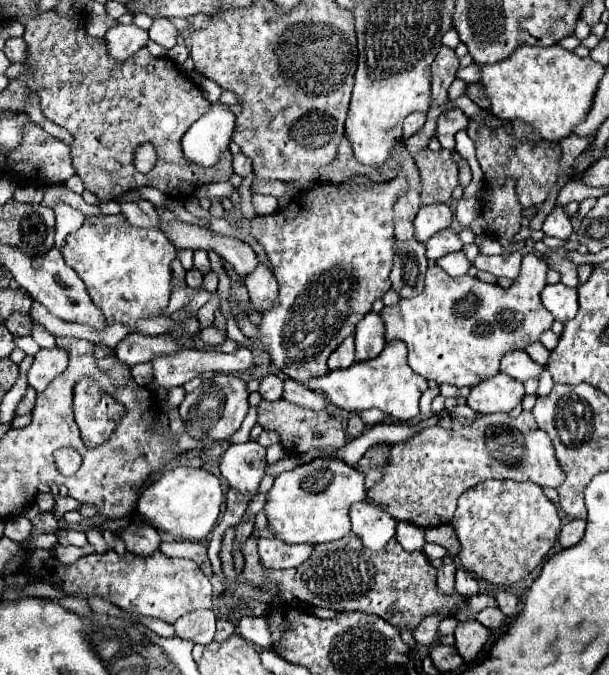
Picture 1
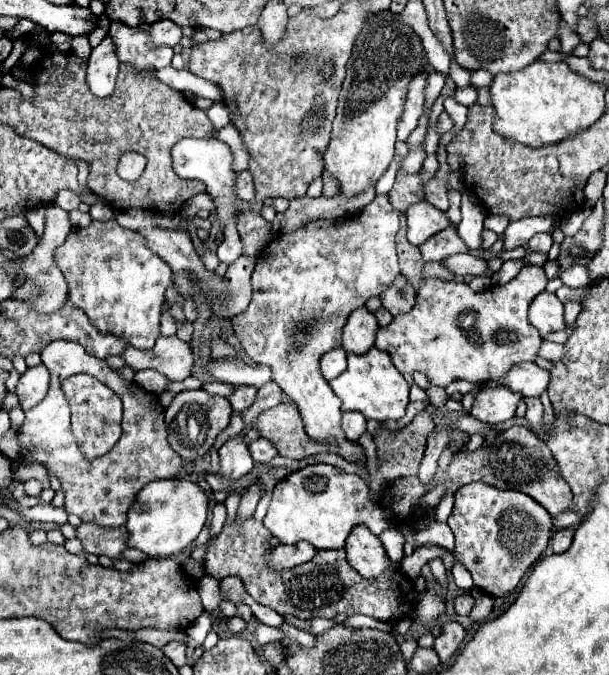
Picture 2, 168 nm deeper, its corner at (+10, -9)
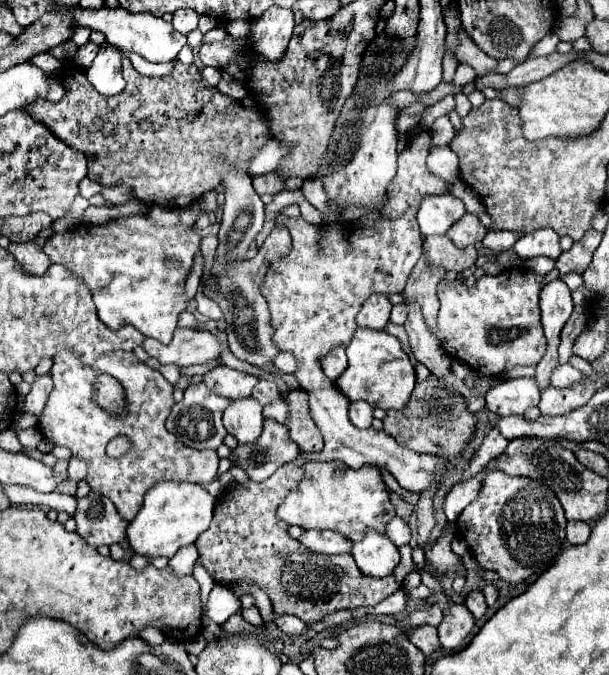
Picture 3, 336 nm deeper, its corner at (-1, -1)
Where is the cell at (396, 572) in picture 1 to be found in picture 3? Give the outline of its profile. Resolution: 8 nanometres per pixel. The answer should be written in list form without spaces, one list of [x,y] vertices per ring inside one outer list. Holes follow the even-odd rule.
[[[289,465],[279,467],[279,471],[263,483],[249,479],[245,485],[237,483],[223,491],[223,503],[215,509],[211,527],[195,541],[199,563],[211,577],[227,585],[251,579],[269,595],[277,613],[295,615],[305,623],[321,621],[323,615],[339,609],[377,605],[399,591],[401,583],[397,583],[393,575],[383,579],[363,575],[351,553],[315,555],[287,535],[287,523],[275,515],[275,509],[287,497],[287,491],[297,487],[301,477],[303,467]]]

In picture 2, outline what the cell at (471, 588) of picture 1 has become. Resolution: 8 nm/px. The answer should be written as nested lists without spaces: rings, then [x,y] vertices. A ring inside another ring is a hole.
[[[468,593],[456,597],[456,601],[454,601],[454,607],[456,607],[456,613],[458,615],[468,615],[472,611],[472,605],[474,605],[474,599]]]

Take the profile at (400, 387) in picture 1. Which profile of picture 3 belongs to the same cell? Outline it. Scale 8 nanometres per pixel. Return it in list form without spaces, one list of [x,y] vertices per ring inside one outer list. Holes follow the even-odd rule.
[[[359,327],[355,331],[353,341],[347,345],[349,367],[337,379],[337,387],[351,399],[351,401],[369,401],[373,407],[379,409],[403,409],[409,403],[411,391],[415,389],[415,369],[409,357],[403,353],[401,343],[397,337],[385,331],[371,331]]]

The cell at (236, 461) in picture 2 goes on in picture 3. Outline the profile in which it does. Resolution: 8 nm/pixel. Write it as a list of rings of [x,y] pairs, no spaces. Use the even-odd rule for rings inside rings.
[[[235,399],[223,413],[223,425],[227,433],[231,433],[239,445],[255,445],[261,429],[263,429],[263,415],[259,403],[255,399]]]

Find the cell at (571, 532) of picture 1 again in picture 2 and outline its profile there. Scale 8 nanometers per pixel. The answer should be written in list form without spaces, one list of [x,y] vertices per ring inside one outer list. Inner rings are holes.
[[[568,527],[568,529],[558,529],[552,537],[552,549],[554,553],[564,553],[570,545],[572,545],[572,539],[574,539],[574,529]]]

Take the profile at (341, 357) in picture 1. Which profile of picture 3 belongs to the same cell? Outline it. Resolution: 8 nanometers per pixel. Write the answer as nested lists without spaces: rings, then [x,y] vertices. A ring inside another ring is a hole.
[[[335,347],[329,355],[323,357],[323,371],[329,379],[337,379],[343,371],[347,369],[347,355],[345,355],[345,347]]]

